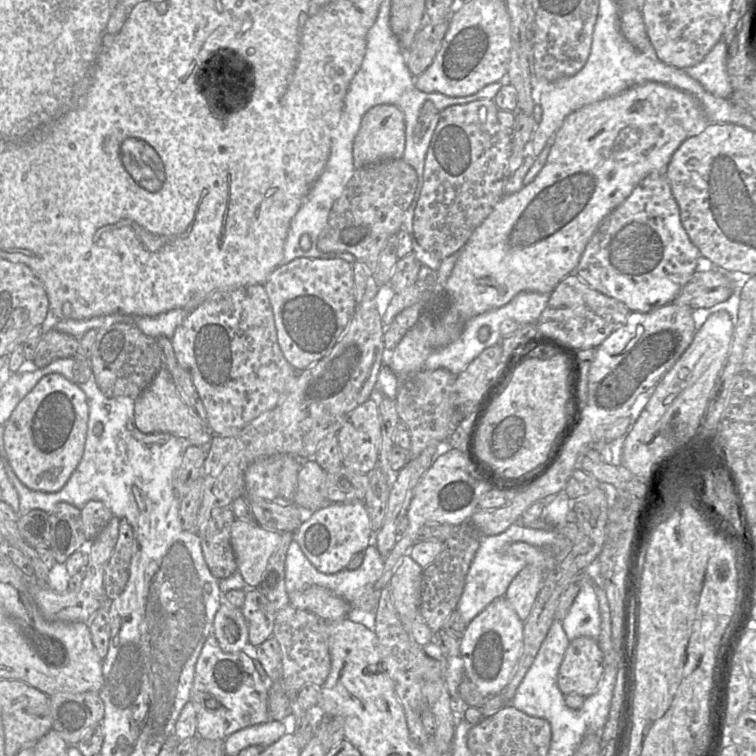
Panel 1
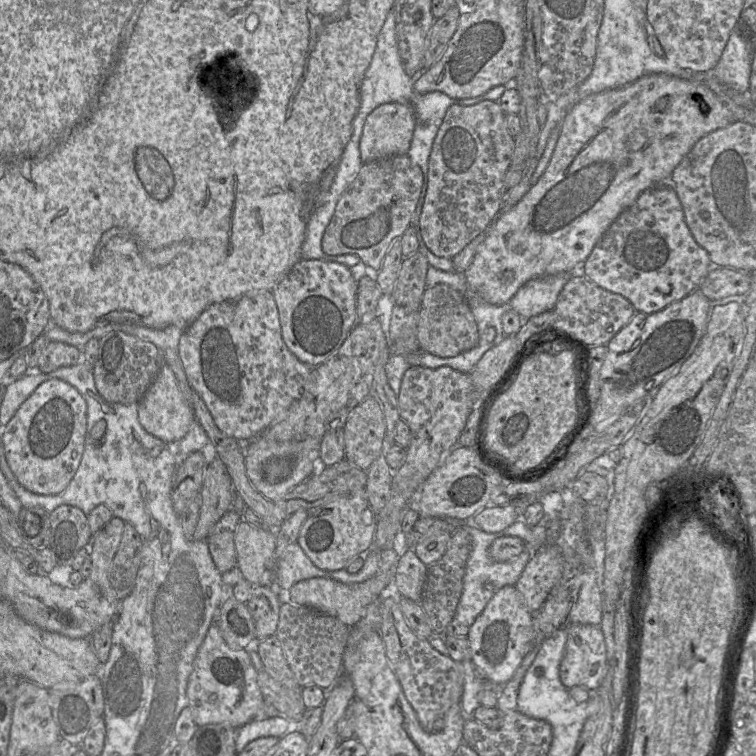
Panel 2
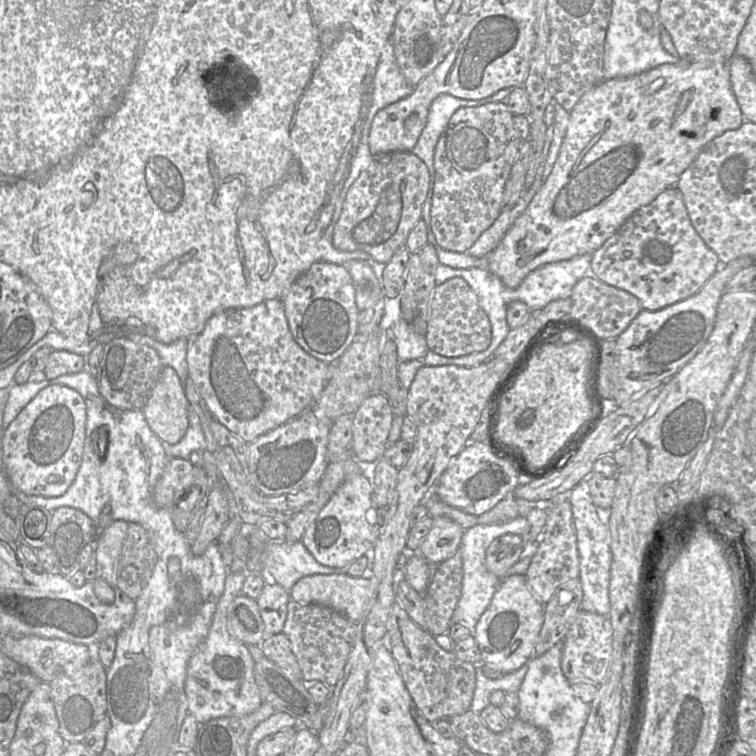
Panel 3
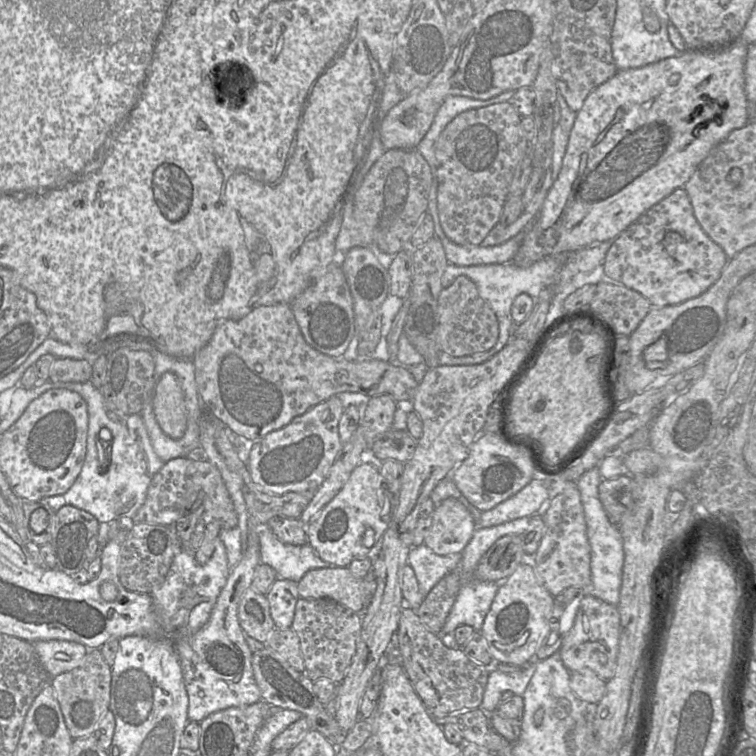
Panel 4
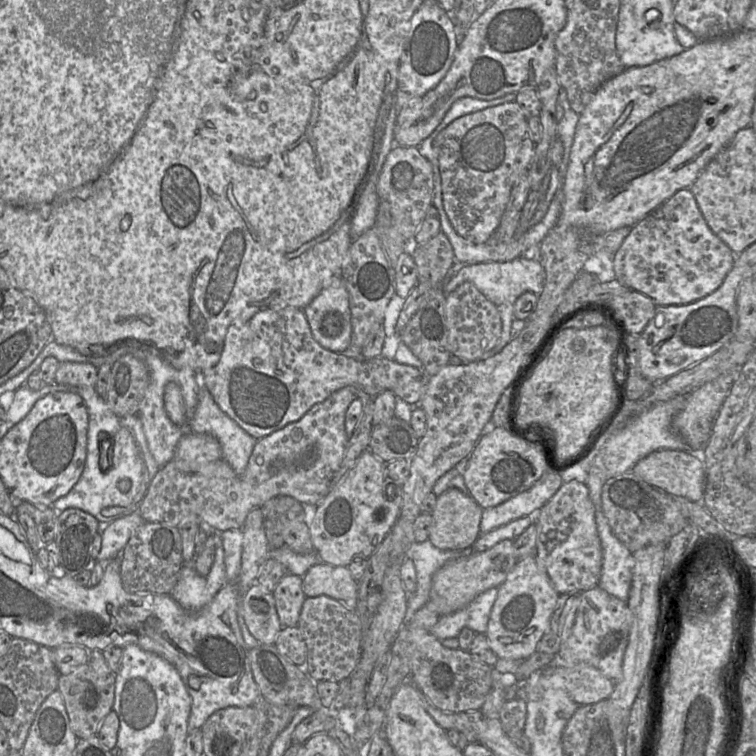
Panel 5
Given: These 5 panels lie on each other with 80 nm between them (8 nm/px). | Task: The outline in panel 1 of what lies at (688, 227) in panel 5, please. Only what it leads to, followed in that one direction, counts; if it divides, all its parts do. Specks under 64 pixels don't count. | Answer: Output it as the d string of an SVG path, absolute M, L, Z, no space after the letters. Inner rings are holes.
M663 173L645 177L626 200L598 226L575 274L592 289L623 302L632 312L647 313L670 304L702 261L680 219L679 206Z

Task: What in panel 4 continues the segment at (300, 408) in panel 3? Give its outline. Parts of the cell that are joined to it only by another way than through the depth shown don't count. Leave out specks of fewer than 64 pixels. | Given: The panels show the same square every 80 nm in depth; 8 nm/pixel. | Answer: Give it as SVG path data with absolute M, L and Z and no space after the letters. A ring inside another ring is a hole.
M278 303L273 305L260 306L252 310L246 316L238 320L225 320L221 322L215 329L209 342L201 348L192 358L195 369L195 380L198 388L200 400L204 408L212 413L214 417L222 421L236 434L245 437L250 441L258 441L266 436L268 433L281 429L288 425L294 418L304 414L313 406L329 399L330 397L343 392L360 393L368 397L376 395L387 394L395 401L412 401L418 382L414 379L413 375L404 366L400 366L397 361L389 362L382 361L375 358L359 358L358 360L346 360L344 358L332 358L324 355L311 346L309 346L301 330L297 324L290 305L285 303Z

